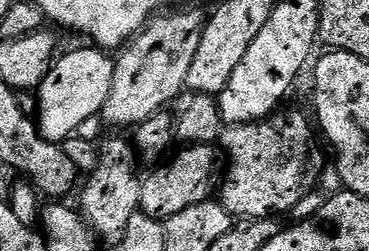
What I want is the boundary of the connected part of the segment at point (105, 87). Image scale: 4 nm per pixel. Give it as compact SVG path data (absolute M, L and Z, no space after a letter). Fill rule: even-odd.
M97 46L78 48L67 56L59 55L50 66L50 70L38 85L36 123L38 131L46 140L63 142L73 137L81 124L97 117L105 106L113 84L115 61L103 49Z

